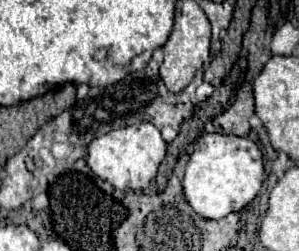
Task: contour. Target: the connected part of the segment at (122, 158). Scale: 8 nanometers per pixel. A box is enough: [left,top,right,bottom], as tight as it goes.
[86,122,166,192]

